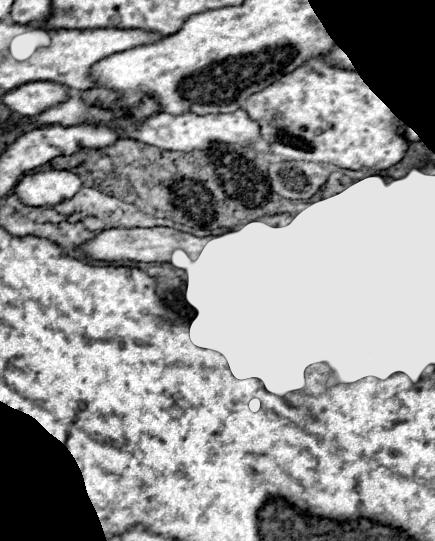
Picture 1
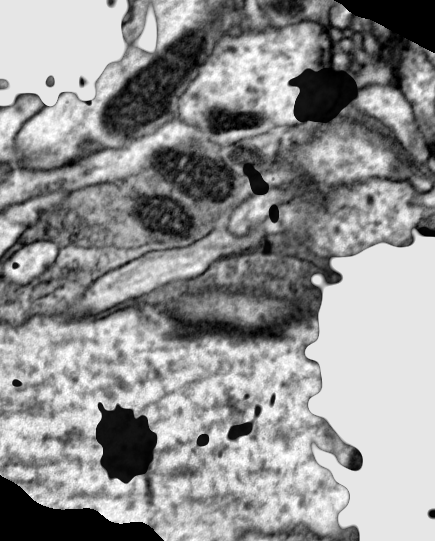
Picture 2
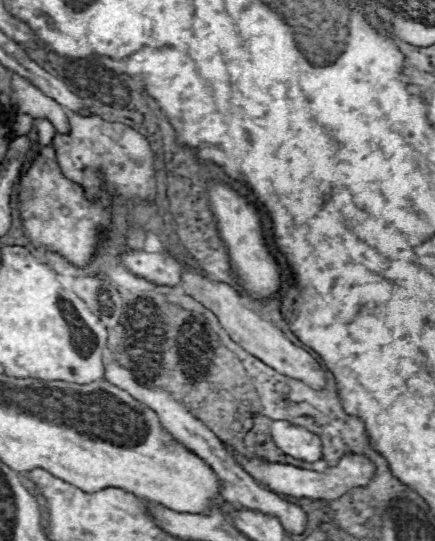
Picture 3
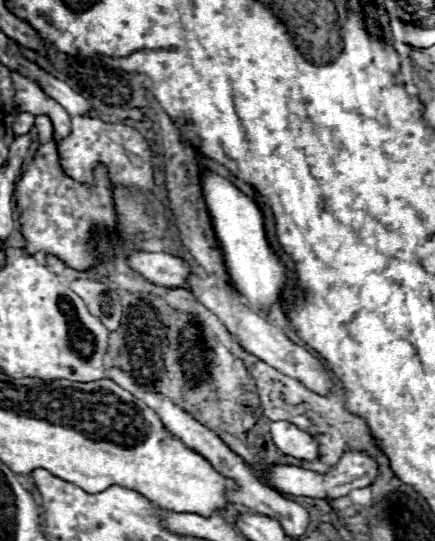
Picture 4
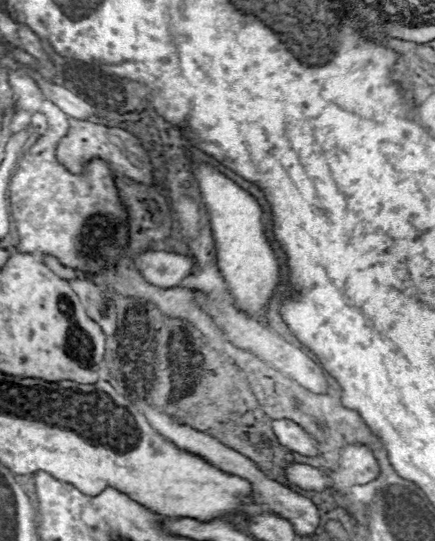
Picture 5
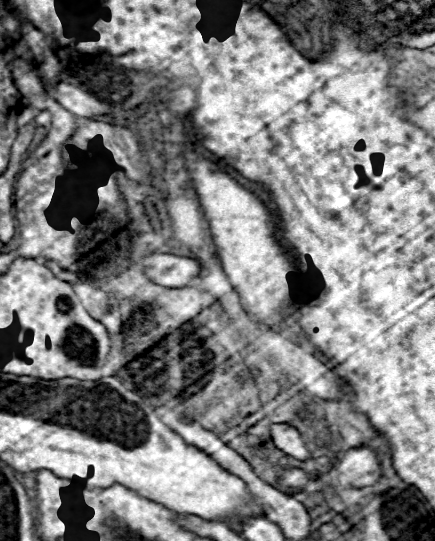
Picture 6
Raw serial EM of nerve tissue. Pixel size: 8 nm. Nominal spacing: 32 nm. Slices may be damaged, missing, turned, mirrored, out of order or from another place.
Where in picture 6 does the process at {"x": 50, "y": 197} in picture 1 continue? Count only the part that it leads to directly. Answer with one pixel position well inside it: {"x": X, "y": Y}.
{"x": 288, "y": 440}

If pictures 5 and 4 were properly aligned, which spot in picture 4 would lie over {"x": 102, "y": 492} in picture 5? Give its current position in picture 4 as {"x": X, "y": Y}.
{"x": 108, "y": 488}

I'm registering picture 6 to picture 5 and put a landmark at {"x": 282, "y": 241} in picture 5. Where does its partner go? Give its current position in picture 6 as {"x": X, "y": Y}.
{"x": 290, "y": 245}

